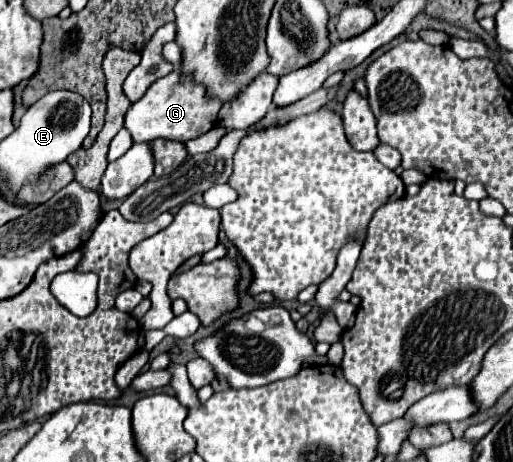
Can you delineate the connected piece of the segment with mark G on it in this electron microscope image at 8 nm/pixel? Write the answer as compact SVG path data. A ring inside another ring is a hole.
M175 68L169 76L153 82L145 96L131 104L125 114L125 130L129 130L135 144L151 142L155 138L185 142L203 136L213 126L217 126L217 112L223 104L219 100L207 100L205 88L201 84L195 84L191 78L187 78L181 84L181 72ZM215 114L215 122L213 122Z

